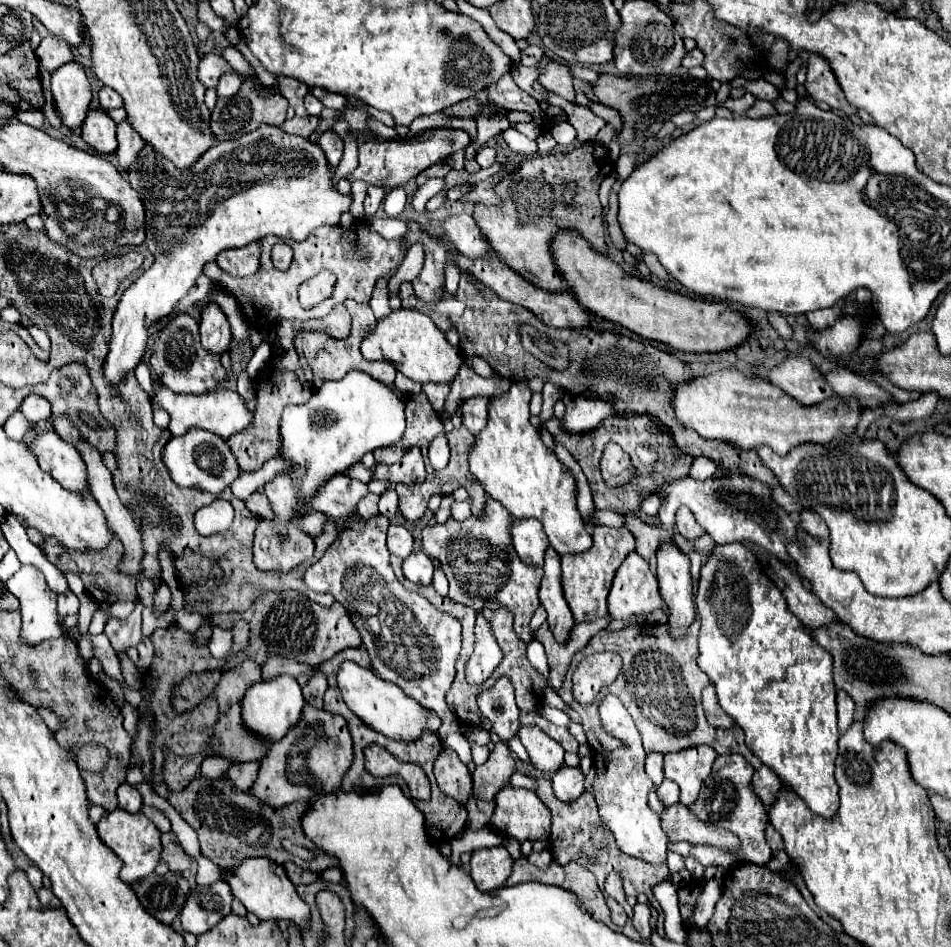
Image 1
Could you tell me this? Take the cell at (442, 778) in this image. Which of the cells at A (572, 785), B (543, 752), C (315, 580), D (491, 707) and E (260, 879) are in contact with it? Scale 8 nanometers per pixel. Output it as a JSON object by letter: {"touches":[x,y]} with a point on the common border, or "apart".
{"A":"apart","B":"apart","C":{"touches":[456,753]},"D":"apart","E":"apart"}

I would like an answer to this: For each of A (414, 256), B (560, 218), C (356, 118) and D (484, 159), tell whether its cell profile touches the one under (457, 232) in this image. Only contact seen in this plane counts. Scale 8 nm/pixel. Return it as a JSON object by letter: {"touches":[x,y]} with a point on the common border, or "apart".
{"A":"apart","B":{"touches":[481,234]},"C":"apart","D":"apart"}

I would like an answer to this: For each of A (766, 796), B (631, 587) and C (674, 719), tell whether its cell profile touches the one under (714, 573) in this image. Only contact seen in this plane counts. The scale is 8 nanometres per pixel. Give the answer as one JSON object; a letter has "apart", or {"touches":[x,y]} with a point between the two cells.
{"A":{"touches":[774,772]},"B":"apart","C":{"touches":[698,653]}}

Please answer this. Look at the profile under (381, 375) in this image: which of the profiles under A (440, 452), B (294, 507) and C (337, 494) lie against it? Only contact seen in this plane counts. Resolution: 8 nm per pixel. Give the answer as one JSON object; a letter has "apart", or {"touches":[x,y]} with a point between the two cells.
{"A":"apart","B":{"touches":[358,370]},"C":"apart"}

